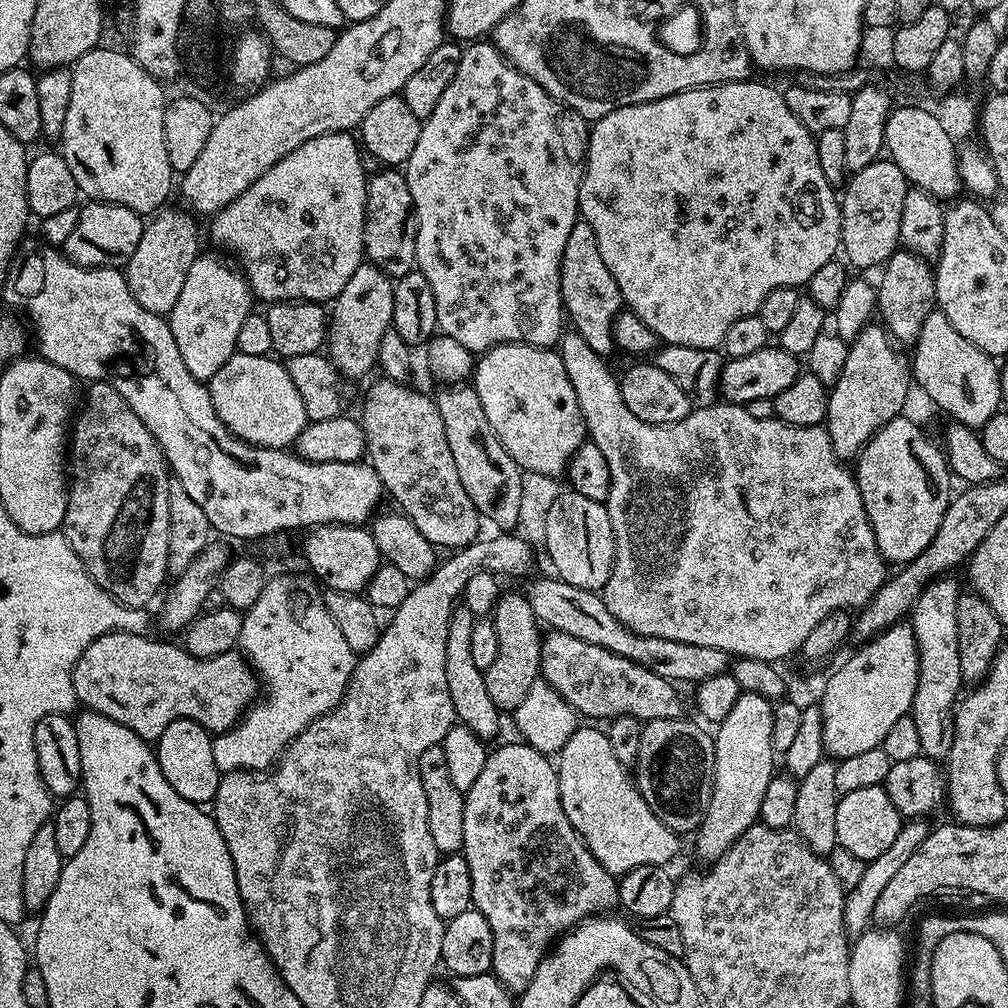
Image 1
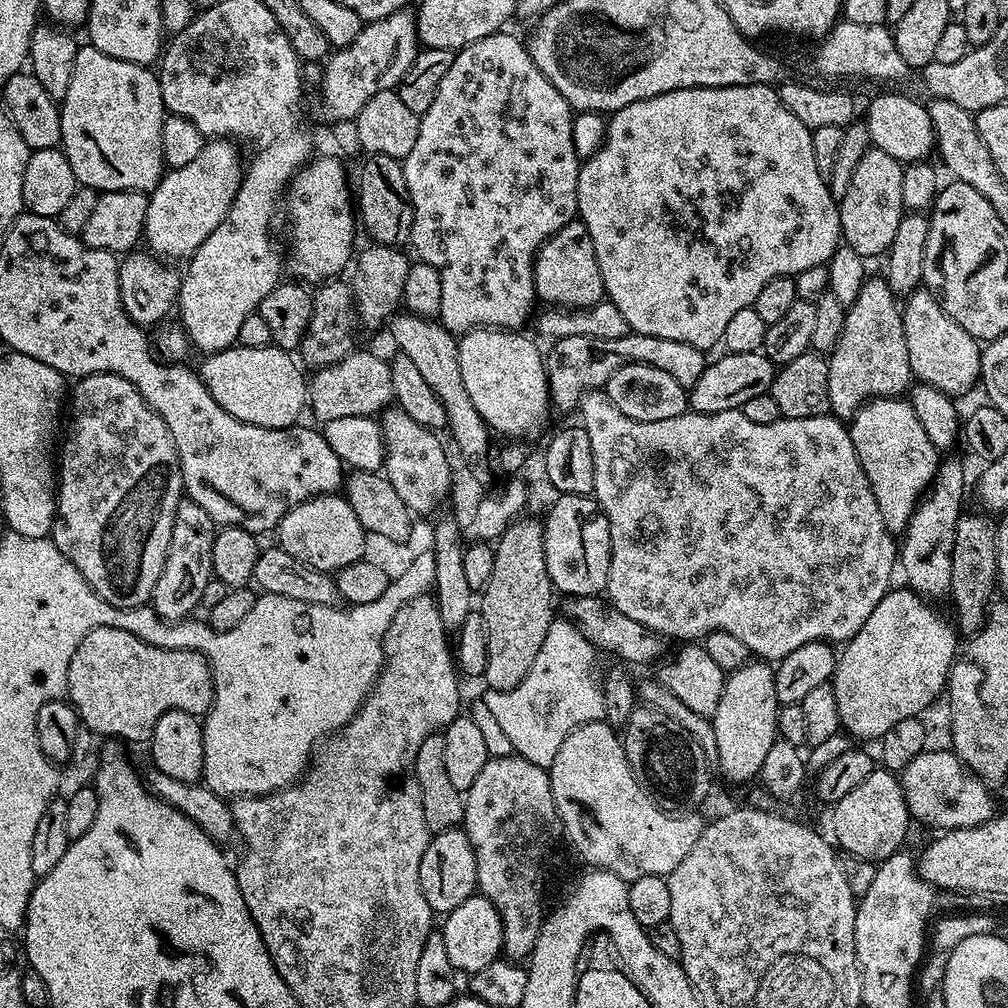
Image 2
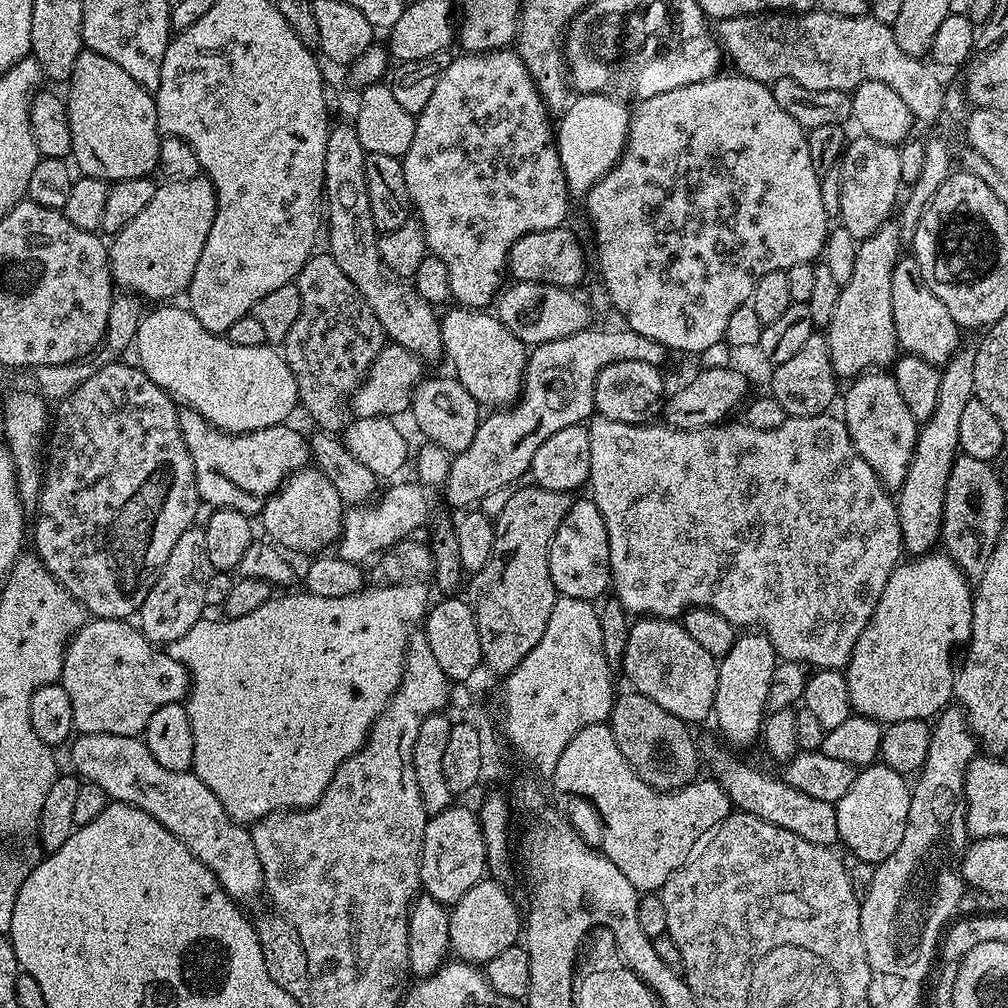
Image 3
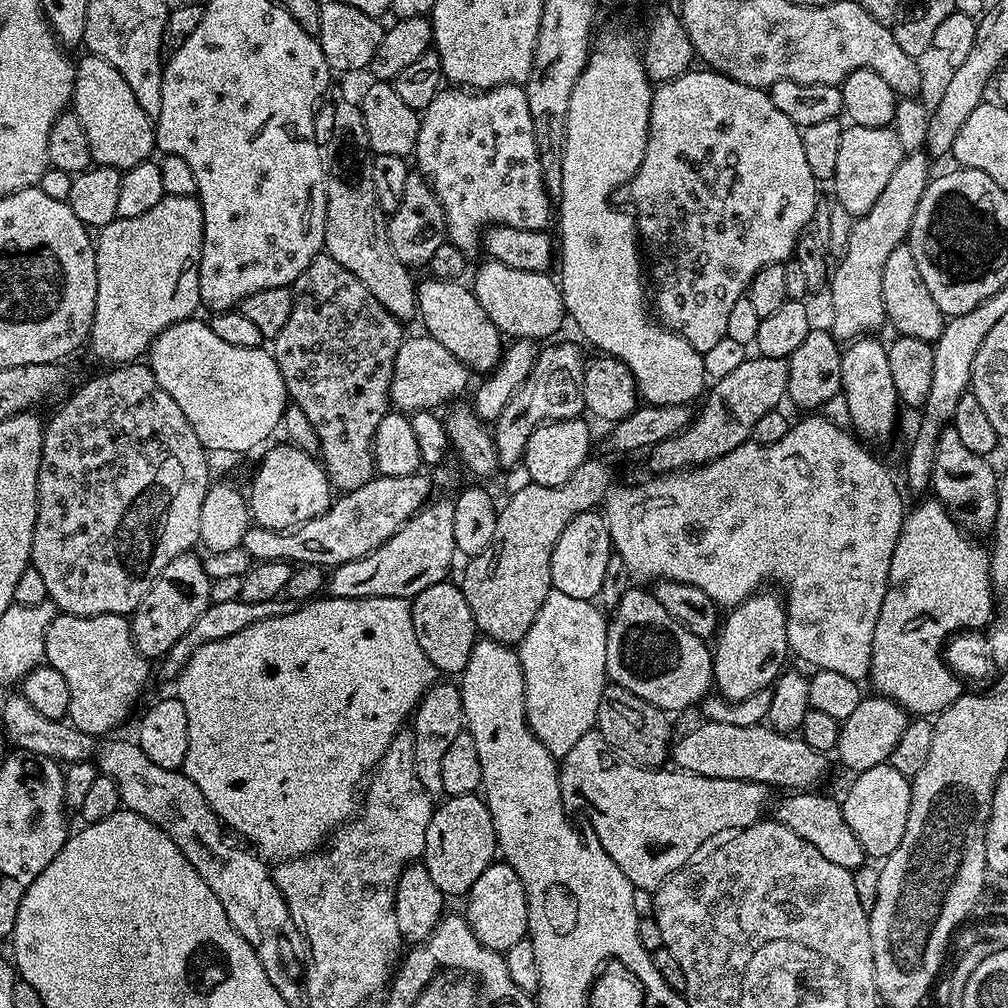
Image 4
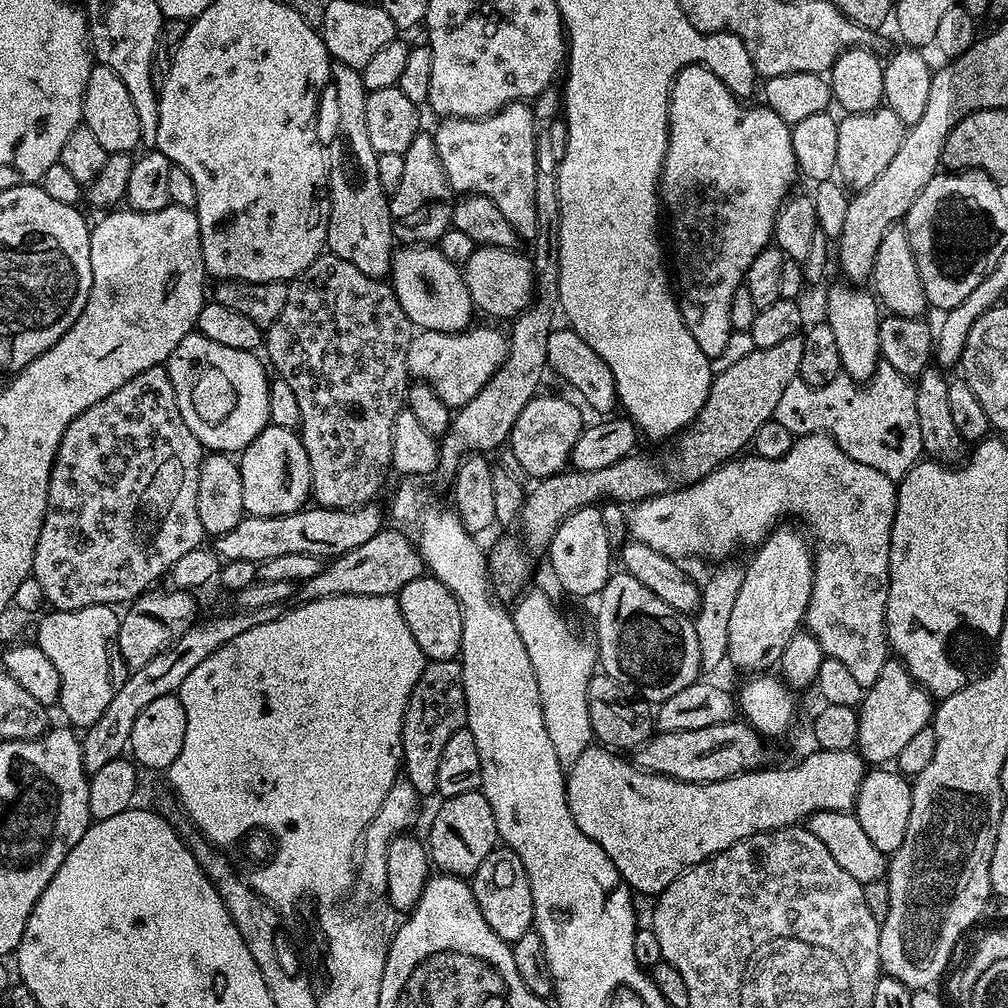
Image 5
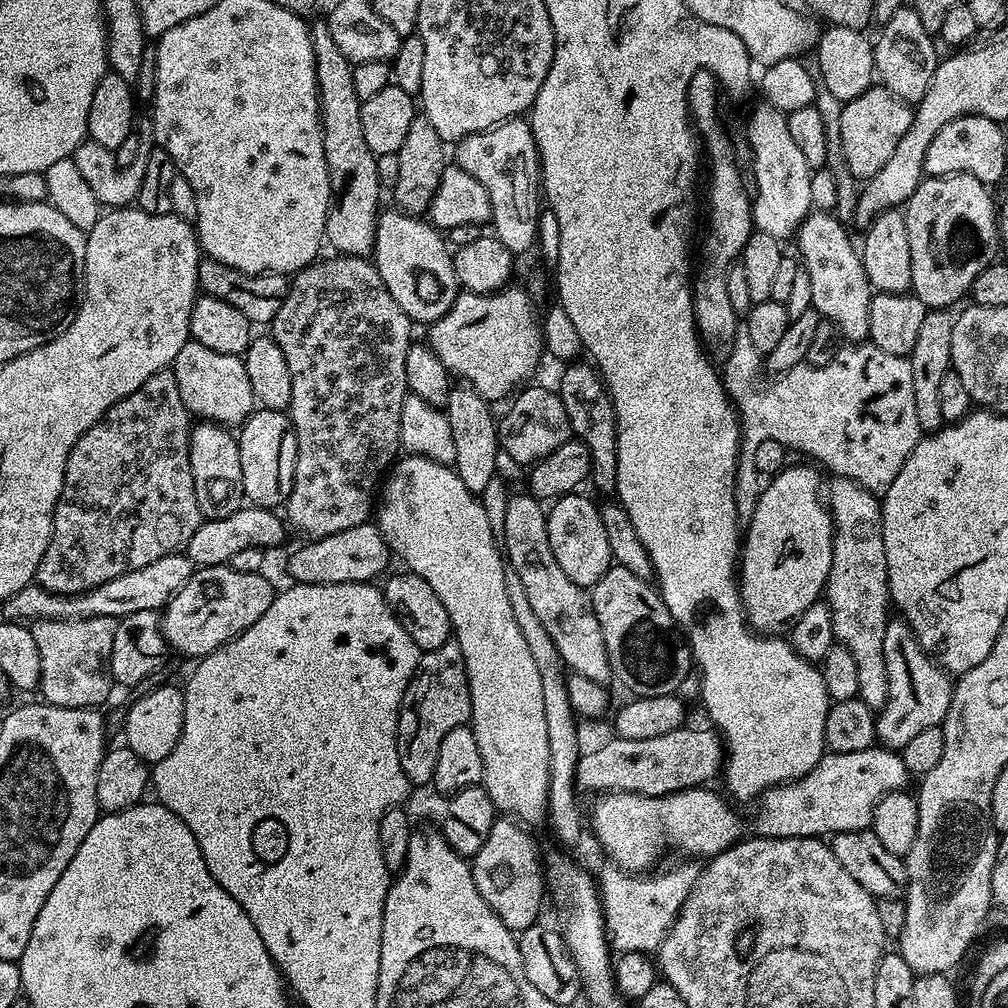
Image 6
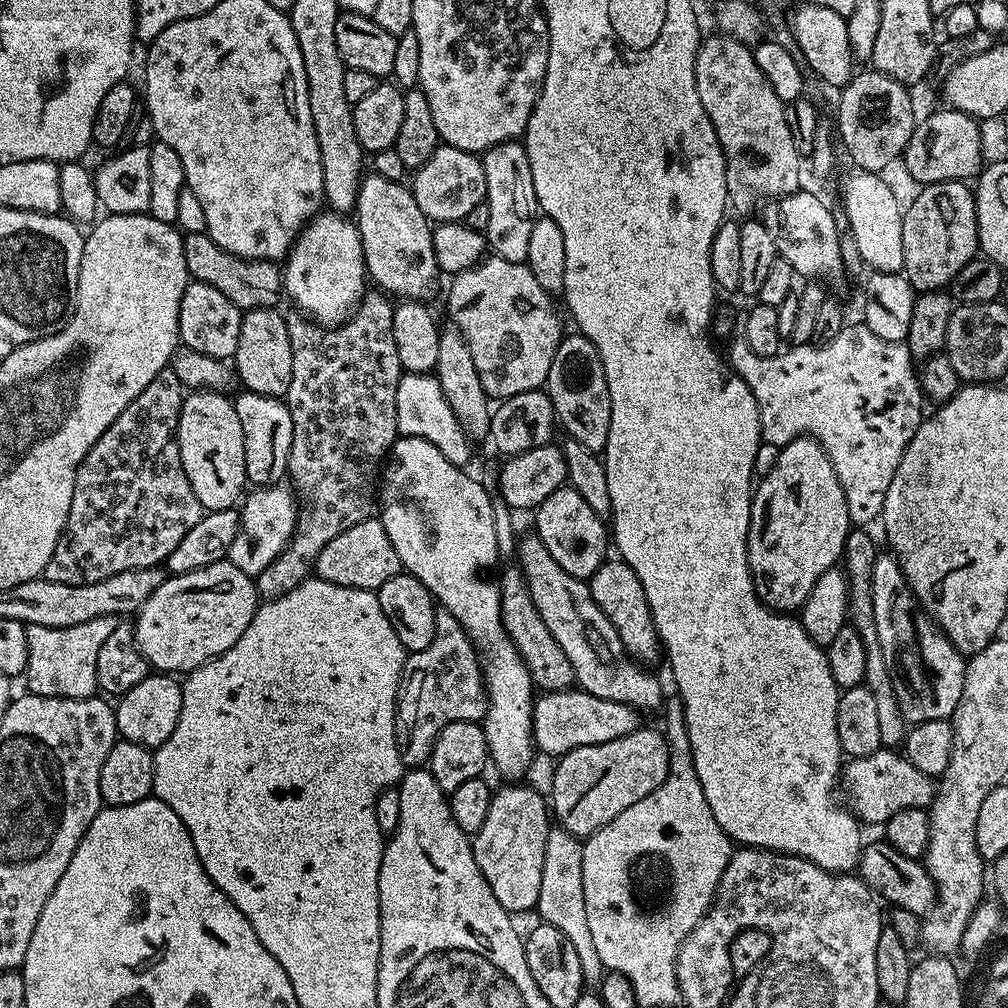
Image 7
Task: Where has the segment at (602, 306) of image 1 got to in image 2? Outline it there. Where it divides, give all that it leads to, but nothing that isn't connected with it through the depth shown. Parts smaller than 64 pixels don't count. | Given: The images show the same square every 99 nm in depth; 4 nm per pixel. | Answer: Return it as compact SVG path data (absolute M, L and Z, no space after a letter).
M574 219L558 230L536 253L534 267L536 295L545 305L565 310L589 308L605 299L602 270L598 270L598 258L594 254L594 242L590 230L580 219Z

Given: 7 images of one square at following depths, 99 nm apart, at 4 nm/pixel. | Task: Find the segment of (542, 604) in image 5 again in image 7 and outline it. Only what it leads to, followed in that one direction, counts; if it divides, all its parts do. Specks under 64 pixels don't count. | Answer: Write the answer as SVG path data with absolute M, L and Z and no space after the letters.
M549 827L546 838L546 858L542 862L542 886L538 889L538 902L535 911L540 912L539 919L545 924L554 926L570 938L575 952L578 954L578 963L582 966L582 978L589 989L599 989L600 983L604 980L605 967L602 958L598 958L598 950L594 950L594 942L590 935L590 926L586 922L586 898L582 894L582 850L583 843L575 836L572 836L562 827Z

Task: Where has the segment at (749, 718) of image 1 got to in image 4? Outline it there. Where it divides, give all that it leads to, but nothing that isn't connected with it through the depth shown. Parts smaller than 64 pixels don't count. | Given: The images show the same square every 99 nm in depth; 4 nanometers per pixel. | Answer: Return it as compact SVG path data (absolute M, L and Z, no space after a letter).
M761 590L723 617L712 657L714 688L725 700L741 701L763 693L775 681L790 649L786 638L786 605L779 595Z

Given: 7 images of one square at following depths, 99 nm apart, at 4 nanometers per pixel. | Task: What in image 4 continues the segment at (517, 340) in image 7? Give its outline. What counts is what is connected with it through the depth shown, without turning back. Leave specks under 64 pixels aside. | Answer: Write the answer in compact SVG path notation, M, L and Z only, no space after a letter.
M427 334L419 335L405 335L398 346L398 354L394 357L392 385L388 395L391 407L405 414L436 410L463 397L460 395L468 384L468 376L470 377L469 368L458 358L454 358L454 354L450 354L450 350L442 346L442 342Z

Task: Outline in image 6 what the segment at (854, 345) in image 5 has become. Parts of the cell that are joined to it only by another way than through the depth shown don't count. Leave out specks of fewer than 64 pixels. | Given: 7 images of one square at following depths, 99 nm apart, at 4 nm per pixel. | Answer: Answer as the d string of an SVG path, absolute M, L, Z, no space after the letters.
M813 211L797 230L794 245L802 257L802 267L810 274L810 294L816 313L827 323L836 325L839 335L848 339L845 341L864 342L870 330L870 302L874 289L866 278L859 251L855 247L852 249L847 230L846 224L832 212Z

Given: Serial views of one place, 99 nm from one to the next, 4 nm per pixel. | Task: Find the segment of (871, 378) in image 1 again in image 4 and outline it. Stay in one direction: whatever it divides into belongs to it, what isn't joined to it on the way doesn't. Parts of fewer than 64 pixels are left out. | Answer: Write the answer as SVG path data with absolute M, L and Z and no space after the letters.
M923 151L909 152L904 161L894 170L886 190L882 190L878 202L864 216L855 217L850 230L850 242L839 257L840 265L835 265L830 276L832 288L832 324L830 331L837 340L851 342L876 334L880 327L885 327L884 303L882 302L882 270L886 258L898 245L905 243L912 225L918 202L926 190L930 173L930 160Z

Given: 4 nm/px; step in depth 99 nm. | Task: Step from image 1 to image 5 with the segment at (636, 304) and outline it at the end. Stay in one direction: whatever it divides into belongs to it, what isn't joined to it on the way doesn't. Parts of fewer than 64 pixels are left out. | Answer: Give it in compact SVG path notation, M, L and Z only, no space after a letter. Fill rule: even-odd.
M687 64L682 71L676 75L672 82L672 93L668 99L668 145L666 146L666 158L660 171L660 198L663 211L666 213L666 224L672 227L672 252L676 255L676 272L674 268L674 284L678 289L678 303L682 322L686 330L690 330L690 335L694 337L694 342L698 342L698 350L706 354L709 358L722 354L722 349L726 347L726 342L730 342L730 334L734 331L730 322L730 306L734 302L734 294L744 283L746 270L750 270L750 262L762 254L762 250L773 243L776 230L776 215L780 213L780 208L784 201L789 199L793 191L792 183L798 180L798 169L794 158L794 146L790 146L790 125L782 122L774 110L756 104L743 104L730 89L725 81L717 76L715 71L704 67L703 64ZM886 106L875 108L872 112L854 112L843 117L838 123L838 162L836 176L849 189L859 190L870 186L882 170L898 154L898 146L902 146L906 126L894 110Z

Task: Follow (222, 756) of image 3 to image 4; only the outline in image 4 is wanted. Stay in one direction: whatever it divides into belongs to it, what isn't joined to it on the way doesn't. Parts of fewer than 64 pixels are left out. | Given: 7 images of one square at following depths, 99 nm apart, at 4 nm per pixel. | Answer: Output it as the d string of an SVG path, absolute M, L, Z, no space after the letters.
M325 595L324 600L320 599L313 598L301 603L294 614L268 617L246 626L236 634L230 634L229 637L206 642L193 651L183 667L186 674L181 675L174 684L175 699L180 700L182 707L186 709L186 722L190 726L190 746L186 746L186 758L182 769L184 775L190 778L190 782L194 782L194 786L198 786L198 790L202 790L202 798L206 798L210 810L214 810L221 824L227 826L233 833L241 832L246 839L253 840L257 844L255 847L265 857L291 858L317 851L329 839L333 830L347 824L357 815L356 787L360 783L360 787L365 783L366 777L391 746L392 739L400 733L406 721L415 713L416 705L420 703L424 693L438 680L436 667L426 658L422 646L418 646L418 634L414 634L412 606L408 600L334 598L330 595Z

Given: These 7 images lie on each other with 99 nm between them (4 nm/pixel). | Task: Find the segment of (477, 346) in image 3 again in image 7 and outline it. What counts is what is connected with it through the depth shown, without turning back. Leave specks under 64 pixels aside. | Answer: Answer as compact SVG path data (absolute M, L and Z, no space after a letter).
M365 175L356 200L354 223L360 232L364 267L371 283L373 280L377 289L396 298L431 301L436 292L436 279L441 279L442 273L434 258L433 225L418 210L411 187L398 180Z

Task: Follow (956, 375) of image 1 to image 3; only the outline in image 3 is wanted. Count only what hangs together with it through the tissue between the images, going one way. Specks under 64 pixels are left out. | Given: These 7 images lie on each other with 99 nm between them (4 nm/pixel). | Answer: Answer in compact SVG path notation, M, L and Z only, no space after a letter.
M904 254L897 259L890 278L890 306L894 308L897 345L907 355L917 356L926 362L943 366L956 355L961 347L962 329L950 318L950 310L942 306L938 294L926 286L922 278L922 266L918 266L915 256Z

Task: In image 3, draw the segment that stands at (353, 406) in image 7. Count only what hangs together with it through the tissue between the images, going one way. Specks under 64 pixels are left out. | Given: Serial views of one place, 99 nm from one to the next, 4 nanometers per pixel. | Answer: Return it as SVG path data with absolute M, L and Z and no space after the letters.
M313 254L302 266L295 278L295 284L302 294L302 310L298 310L298 319L290 326L290 334L286 334L282 345L282 355L286 366L290 366L290 374L294 374L296 394L302 408L305 408L321 429L333 434L339 433L345 427L346 397L355 392L356 387L364 381L365 374L384 348L386 337L382 330L382 322L370 310L370 302L362 298L358 286L342 274L338 262L330 254Z

